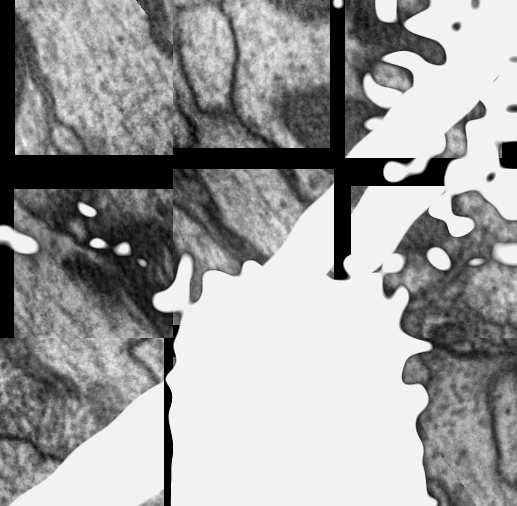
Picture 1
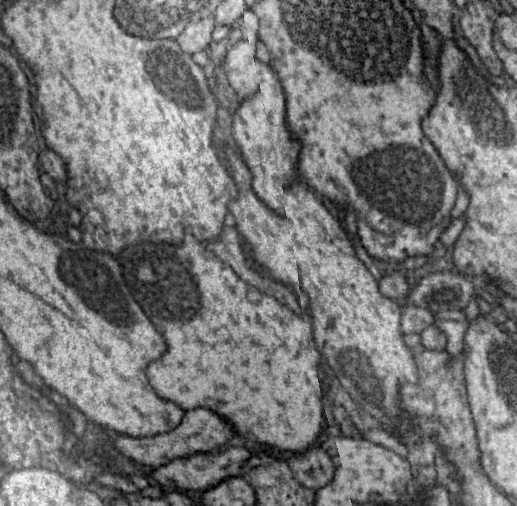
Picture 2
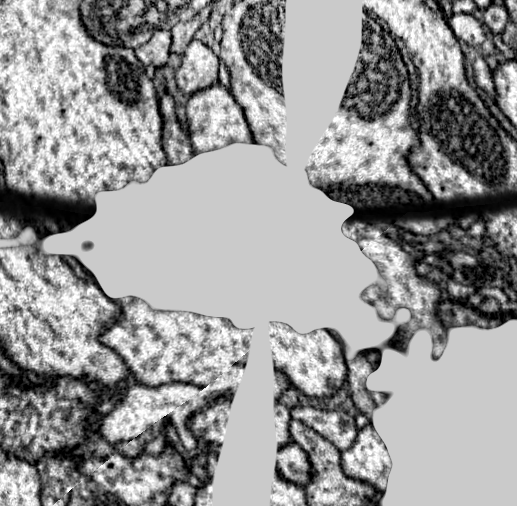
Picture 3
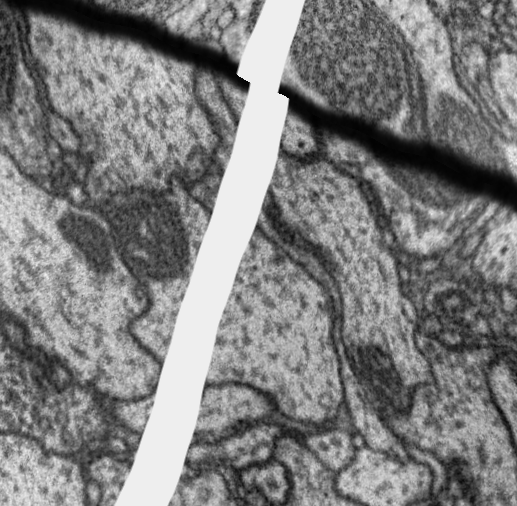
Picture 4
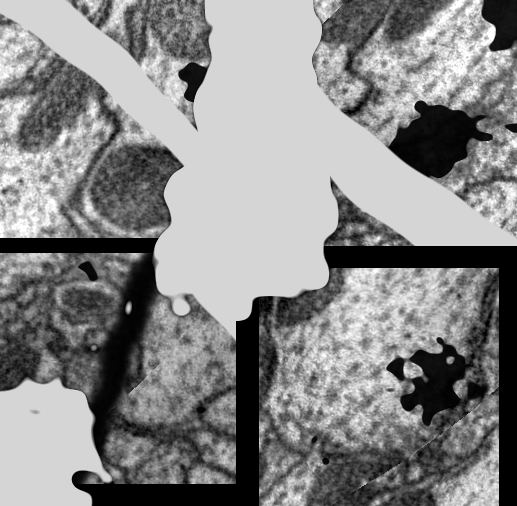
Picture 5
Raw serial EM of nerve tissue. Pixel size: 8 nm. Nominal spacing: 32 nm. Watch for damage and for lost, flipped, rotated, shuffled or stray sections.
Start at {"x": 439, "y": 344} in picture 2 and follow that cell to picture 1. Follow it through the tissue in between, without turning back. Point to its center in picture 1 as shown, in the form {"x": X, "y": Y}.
{"x": 464, "y": 347}

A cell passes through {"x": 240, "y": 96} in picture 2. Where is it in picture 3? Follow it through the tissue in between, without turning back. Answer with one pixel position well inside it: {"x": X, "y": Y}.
{"x": 200, "y": 69}

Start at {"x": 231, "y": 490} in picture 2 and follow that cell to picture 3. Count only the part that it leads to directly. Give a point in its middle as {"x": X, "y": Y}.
{"x": 291, "y": 463}

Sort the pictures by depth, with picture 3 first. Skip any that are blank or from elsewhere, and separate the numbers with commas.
3, 1, 4, 5, 2

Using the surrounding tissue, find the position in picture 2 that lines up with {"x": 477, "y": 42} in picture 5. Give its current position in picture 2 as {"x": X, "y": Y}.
{"x": 40, "y": 320}

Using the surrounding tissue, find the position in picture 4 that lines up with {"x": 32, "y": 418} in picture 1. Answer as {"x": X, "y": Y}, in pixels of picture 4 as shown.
{"x": 33, "y": 408}

